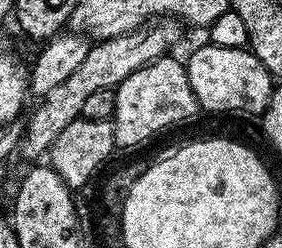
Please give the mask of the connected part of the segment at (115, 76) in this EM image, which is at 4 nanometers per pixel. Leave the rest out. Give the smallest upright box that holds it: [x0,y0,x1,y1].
[20,17,183,159]

